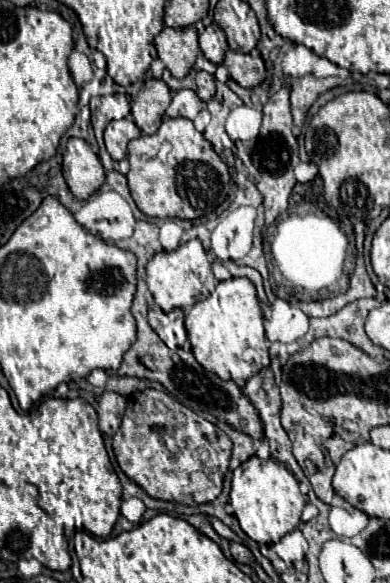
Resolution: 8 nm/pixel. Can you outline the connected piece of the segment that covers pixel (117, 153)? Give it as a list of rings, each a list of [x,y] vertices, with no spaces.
[[[122,118],[122,120],[112,120],[106,130],[104,130],[104,142],[106,150],[114,160],[124,160],[126,158],[126,146],[130,140],[138,138],[142,132],[136,126],[134,120]]]

